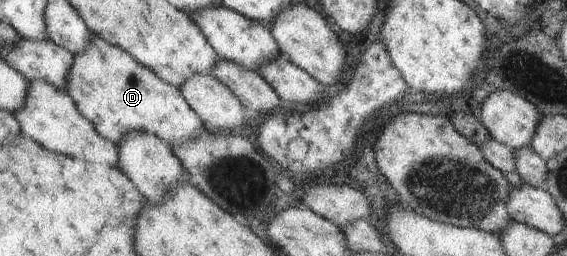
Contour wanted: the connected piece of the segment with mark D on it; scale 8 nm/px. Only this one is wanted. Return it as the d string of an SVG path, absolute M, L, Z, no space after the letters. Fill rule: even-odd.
M97 34L92 35L91 46L75 55L75 63L69 73L66 92L73 98L80 112L97 128L97 131L116 144L120 143L125 134L132 134L132 131L143 130L154 133L171 145L173 142L187 142L199 138L203 135L203 131L210 129L189 105L178 87L162 80L152 68L136 60L128 51L110 44Z

